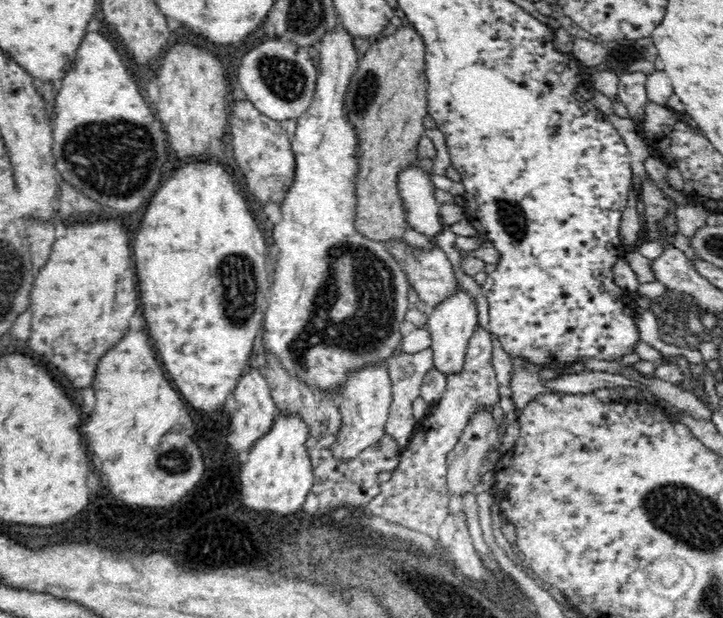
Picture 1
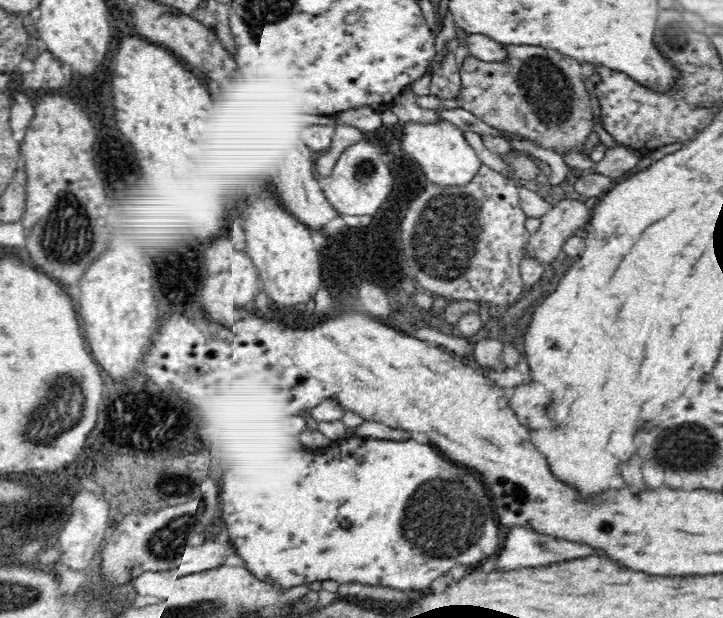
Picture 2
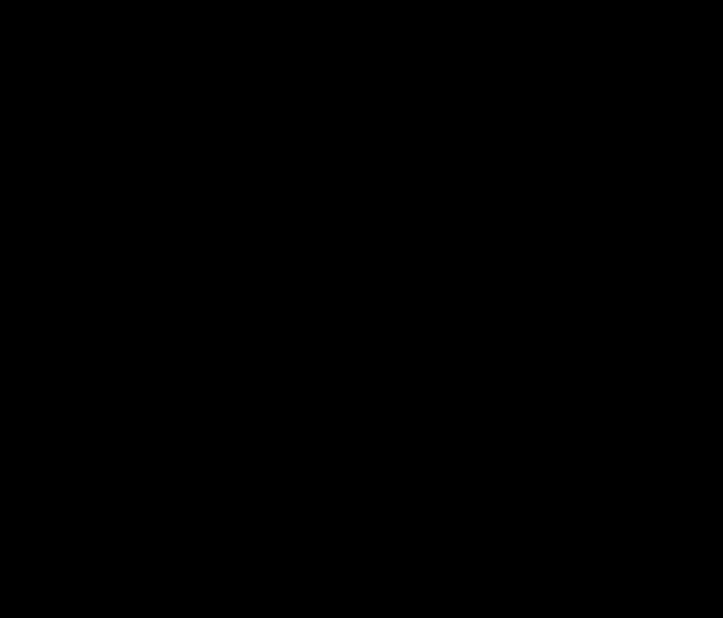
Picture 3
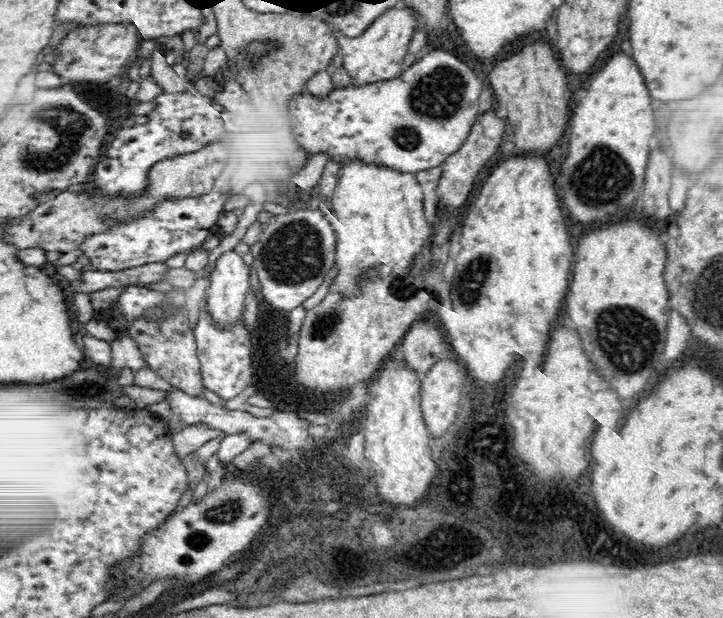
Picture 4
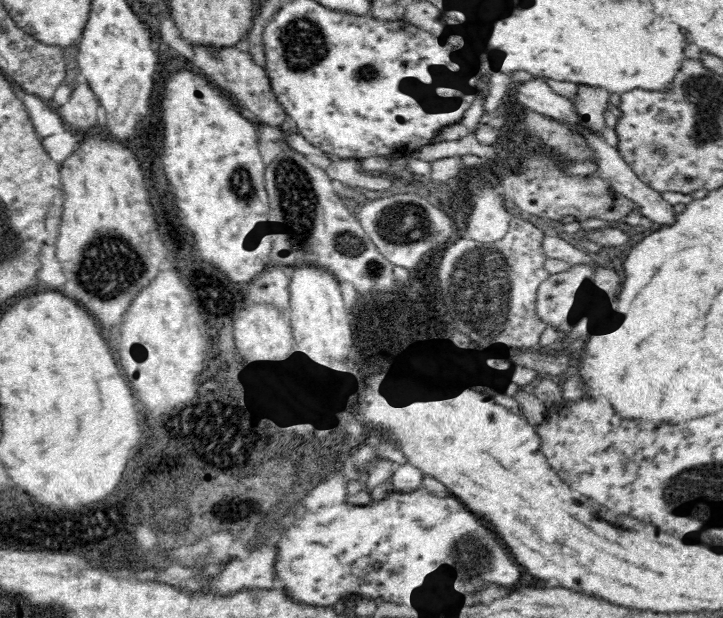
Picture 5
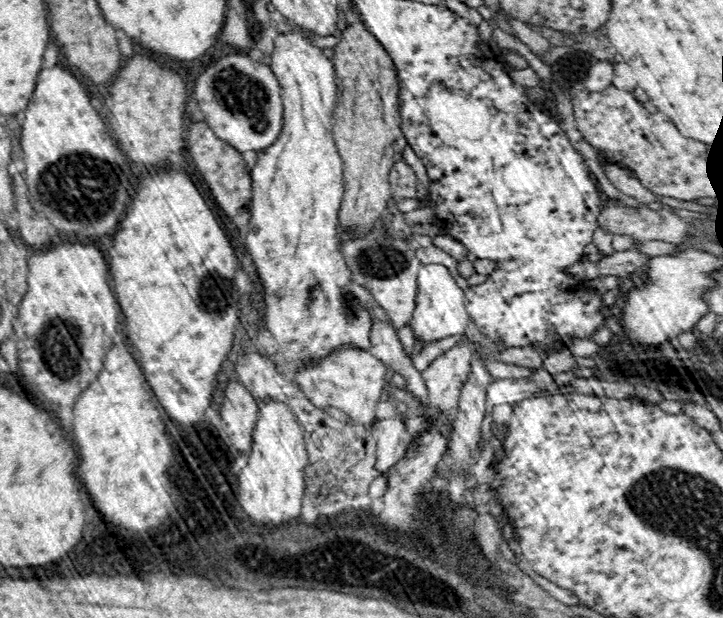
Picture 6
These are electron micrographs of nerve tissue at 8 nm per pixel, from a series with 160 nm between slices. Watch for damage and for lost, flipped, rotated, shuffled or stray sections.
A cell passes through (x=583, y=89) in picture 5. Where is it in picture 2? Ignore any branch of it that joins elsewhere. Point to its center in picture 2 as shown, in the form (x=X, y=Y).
(x=538, y=93)

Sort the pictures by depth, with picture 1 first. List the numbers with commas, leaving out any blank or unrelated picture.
1, 6, 4, 5, 2

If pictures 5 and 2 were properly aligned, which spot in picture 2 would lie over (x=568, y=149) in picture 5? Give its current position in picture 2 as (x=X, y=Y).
(x=534, y=106)

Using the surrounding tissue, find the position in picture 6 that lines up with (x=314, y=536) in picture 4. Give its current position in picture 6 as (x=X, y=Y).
(x=361, y=535)

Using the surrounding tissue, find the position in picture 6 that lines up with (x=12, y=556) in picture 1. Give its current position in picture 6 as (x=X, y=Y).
(x=18, y=607)

